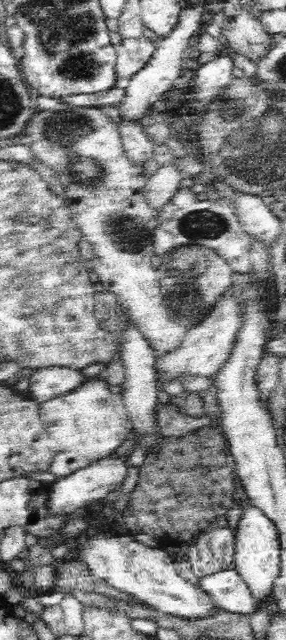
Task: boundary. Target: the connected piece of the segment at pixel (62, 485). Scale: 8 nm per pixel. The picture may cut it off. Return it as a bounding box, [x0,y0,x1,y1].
[47,457,128,515]

